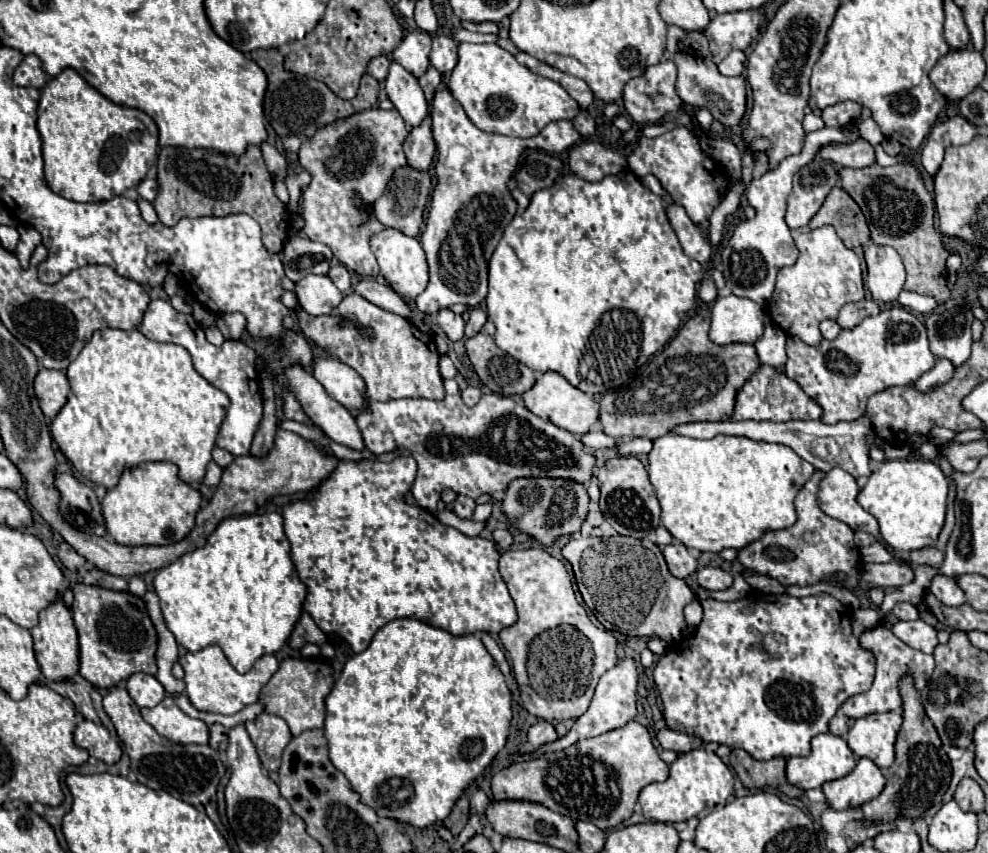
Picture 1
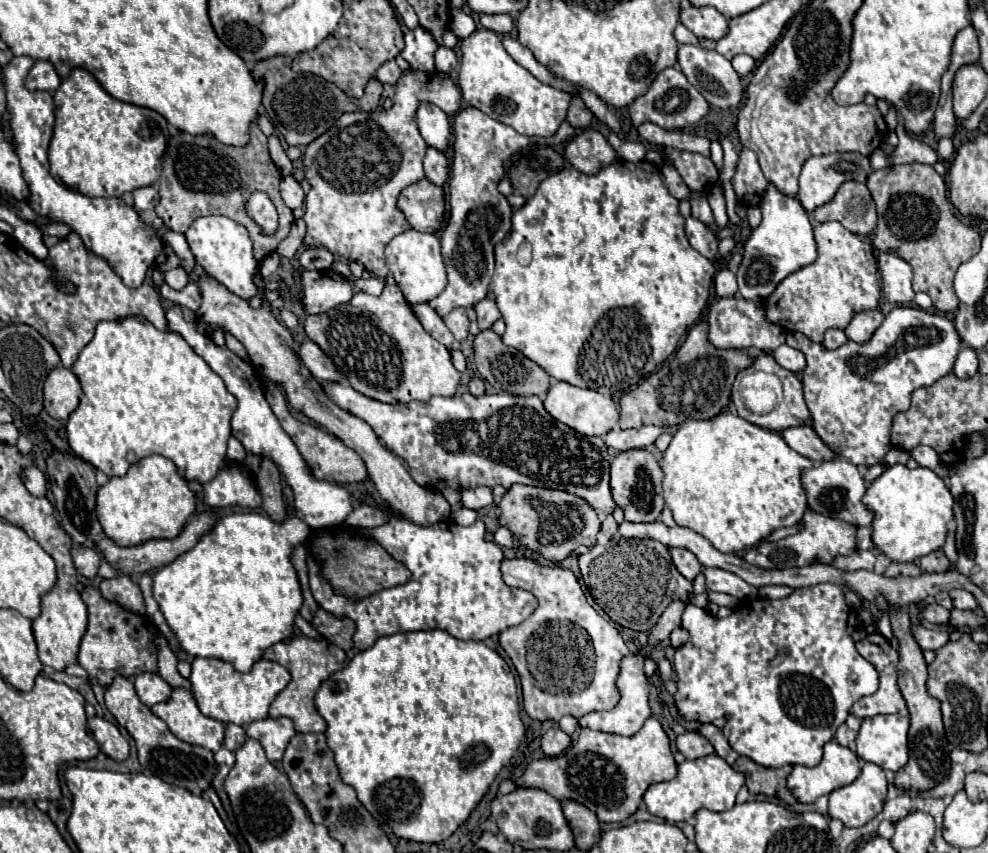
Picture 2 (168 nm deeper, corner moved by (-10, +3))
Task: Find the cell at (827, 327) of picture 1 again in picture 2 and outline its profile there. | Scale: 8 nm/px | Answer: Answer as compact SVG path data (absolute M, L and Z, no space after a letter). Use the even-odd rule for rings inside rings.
M830 328L830 330L826 332L824 340L822 340L822 346L828 348L828 350L836 350L836 348L840 348L846 340L848 340L848 338L846 338L846 334L844 334L842 330L834 330L834 328Z

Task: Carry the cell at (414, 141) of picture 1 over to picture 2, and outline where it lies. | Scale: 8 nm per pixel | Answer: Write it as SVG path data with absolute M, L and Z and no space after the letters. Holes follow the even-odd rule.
M428 148L426 156L424 156L424 170L426 170L426 178L430 182L434 182L436 186L444 186L448 180L448 160L442 152Z

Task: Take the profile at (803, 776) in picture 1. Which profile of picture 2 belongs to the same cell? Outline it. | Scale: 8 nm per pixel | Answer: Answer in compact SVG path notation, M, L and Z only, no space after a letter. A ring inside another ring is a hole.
M836 740L828 742L824 746L824 756L820 760L818 766L814 768L806 768L806 766L794 766L792 774L788 776L788 790L798 798L798 802L802 804L812 804L816 802L820 796L828 796L830 792L842 788L842 786L848 786L852 784L860 774L860 760L858 756L846 748L846 746L840 746Z

